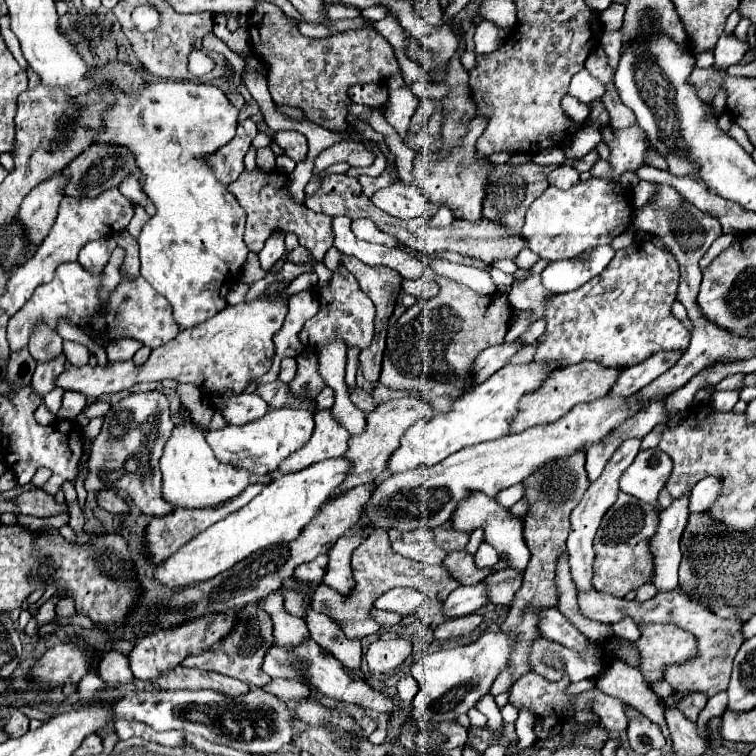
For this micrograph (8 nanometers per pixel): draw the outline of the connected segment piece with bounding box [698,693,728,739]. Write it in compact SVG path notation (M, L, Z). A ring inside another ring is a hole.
M718 693L718 695L714 695L714 697L708 699L706 709L702 711L702 717L698 717L698 731L702 731L702 737L704 739L708 739L708 735L704 731L704 725L712 717L722 717L722 713L726 711L726 701L728 701L728 695L726 693Z

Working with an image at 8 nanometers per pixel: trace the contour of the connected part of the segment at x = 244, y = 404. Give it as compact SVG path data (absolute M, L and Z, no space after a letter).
M254 393L232 395L222 405L222 415L230 425L244 425L266 415L268 403Z

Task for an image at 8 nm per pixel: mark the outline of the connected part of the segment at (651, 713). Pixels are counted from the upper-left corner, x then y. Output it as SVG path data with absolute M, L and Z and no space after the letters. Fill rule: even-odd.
M612 661L610 669L604 671L602 681L596 681L596 687L632 705L636 711L658 723L666 739L670 739L664 723L664 705L660 703L660 697L648 689L642 673L636 667L626 665L624 661Z

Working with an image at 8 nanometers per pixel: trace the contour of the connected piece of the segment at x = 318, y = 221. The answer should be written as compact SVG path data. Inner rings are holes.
M258 167L254 171L242 171L242 175L228 185L228 189L236 195L238 203L246 211L246 231L244 231L244 243L250 253L258 253L266 239L274 231L294 233L298 235L298 241L304 249L308 249L310 257L314 261L322 261L326 251L334 245L334 231L332 231L332 217L326 217L322 213L314 213L308 207L296 203L290 193L290 177L278 169L266 173Z

